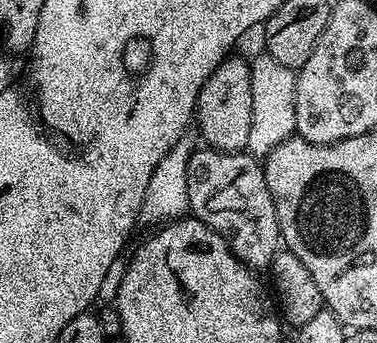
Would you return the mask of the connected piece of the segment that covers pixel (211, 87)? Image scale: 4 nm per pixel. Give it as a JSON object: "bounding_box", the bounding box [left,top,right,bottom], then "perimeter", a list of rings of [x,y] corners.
{"bounding_box":[196,56,252,154],"perimeter":[[[227,56],[208,76],[204,88],[200,88],[198,97],[198,109],[196,111],[196,130],[202,133],[202,138],[207,147],[211,150],[237,154],[246,150],[248,144],[248,135],[252,132],[252,84],[250,83],[250,62],[247,59],[234,58]]]}

